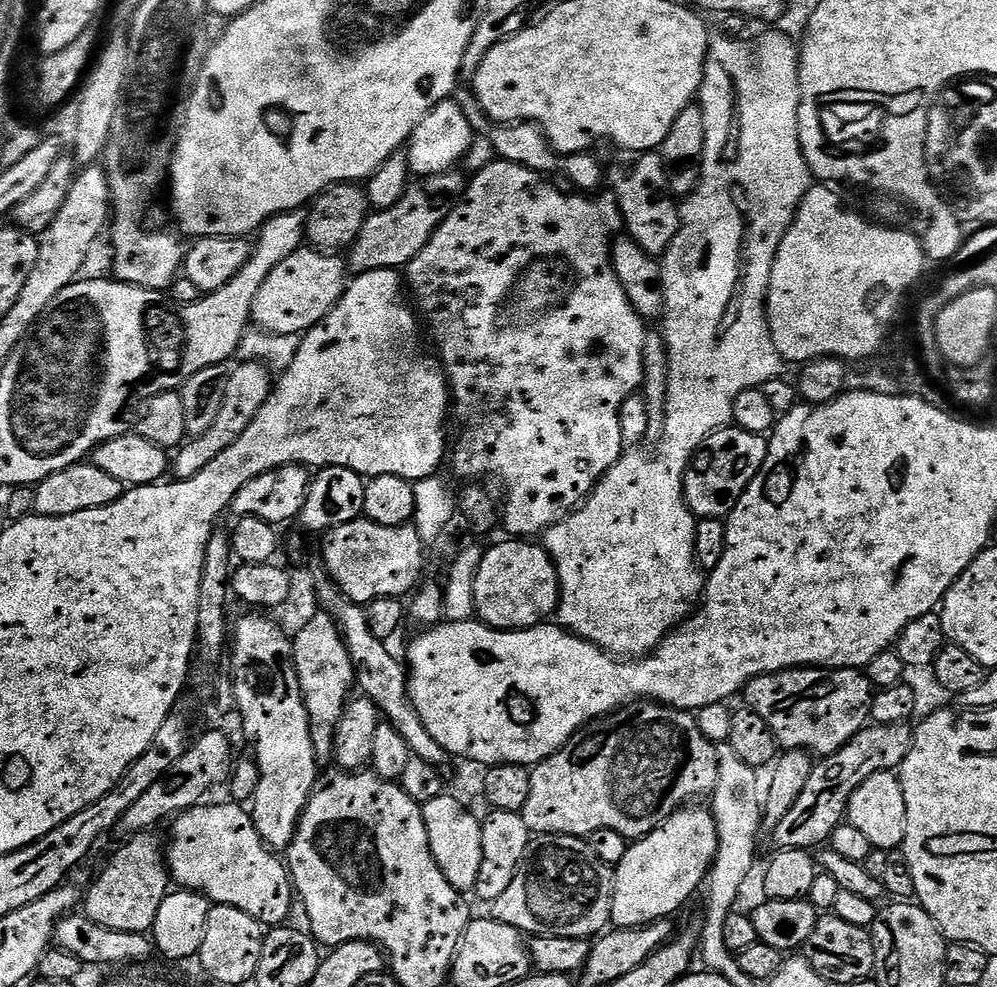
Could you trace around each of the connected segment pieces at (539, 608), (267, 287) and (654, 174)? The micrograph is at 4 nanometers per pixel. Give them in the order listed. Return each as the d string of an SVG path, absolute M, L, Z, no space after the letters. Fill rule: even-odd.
M504 538L501 544L494 545L489 552L485 551L481 555L472 583L472 603L475 615L489 628L499 628L505 632L536 628L545 623L560 604L560 583L554 562L539 543L529 542L524 538Z
M311 246L299 248L286 262L278 262L266 282L262 282L262 290L258 290L258 298L254 298L251 323L261 332L272 332L275 336L300 336L310 331L316 324L321 324L332 312L332 307L342 298L346 287L346 264L339 255L319 251Z
M650 151L637 155L633 160L636 161L629 168L624 168L613 176L611 173L610 192L616 197L616 204L620 207L620 219L626 232L628 228L627 235L634 242L638 242L642 250L660 258L670 242L674 242L674 234L678 234L680 229L678 200L672 195L666 166L659 154Z

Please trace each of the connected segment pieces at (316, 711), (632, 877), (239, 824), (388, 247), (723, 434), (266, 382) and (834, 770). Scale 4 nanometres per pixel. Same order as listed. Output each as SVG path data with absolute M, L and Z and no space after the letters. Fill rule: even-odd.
M307 630L294 636L292 661L298 674L304 705L308 711L308 721L316 751L316 763L320 766L328 766L333 763L332 737L336 735L336 727L344 713L344 707L348 705L348 701L353 695L356 671L350 662L350 654L346 650L344 639L338 630L314 631Z
M685 806L648 836L629 847L626 858L615 865L612 886L612 924L641 928L656 920L675 917L675 912L701 891L704 877L718 850L716 823L707 807Z
M201 802L195 808L188 808L171 821L172 841L166 844L166 863L171 883L186 892L203 892L213 905L234 906L265 926L283 925L287 921L284 919L292 912L292 900L294 904L294 889L287 863L281 857L279 860L276 857L279 855L265 844L247 807L236 802L208 803Z
M460 170L413 179L390 210L373 211L362 226L356 241L346 252L346 264L353 273L387 268L403 269L430 242L442 222L464 194L466 176Z
M735 426L717 428L702 442L702 446L692 456L688 469L684 472L684 502L697 518L724 518L734 510L738 498L750 486L750 482L762 470L762 462L766 462L768 441L764 436L750 434Z
M245 360L237 365L236 369L233 367L229 371L226 398L222 398L222 410L218 410L218 418L210 425L210 430L206 430L206 434L201 436L191 437L175 449L170 460L170 472L175 479L194 478L194 474L199 474L206 466L210 466L210 462L214 462L214 458L218 458L218 454L222 454L222 450L226 450L226 446L234 446L234 442L238 442L238 438L242 438L242 430L246 430L246 426L250 426L250 422L254 422L258 410L262 410L266 398L271 394L274 387L274 376L267 364L262 364L259 360Z
M907 723L866 726L858 734L854 734L854 738L850 738L850 742L846 742L846 746L842 746L834 754L823 757L813 767L810 778L806 778L806 786L802 790L802 794L798 794L798 802L794 802L794 806L790 806L786 815L771 829L772 840L777 844L775 847L780 850L786 848L812 850L815 849L815 844L820 844L823 840L825 843L831 837L832 831L845 819L852 792L858 790L858 786L862 786L862 782L866 782L866 778L870 778L874 774L899 769L900 763L904 761L912 745L913 729L908 727Z

